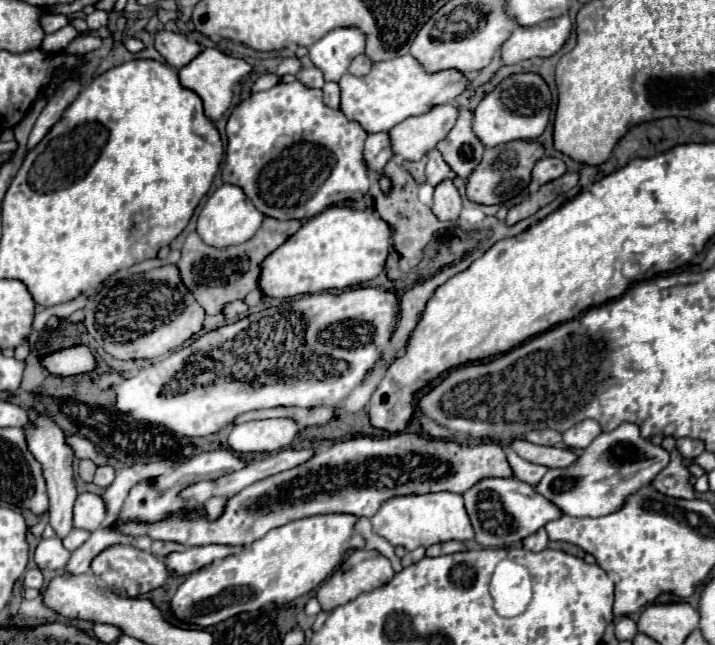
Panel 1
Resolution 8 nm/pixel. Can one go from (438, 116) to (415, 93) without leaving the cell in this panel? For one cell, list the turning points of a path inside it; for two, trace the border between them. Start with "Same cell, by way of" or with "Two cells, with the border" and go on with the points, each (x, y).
Two cells, with the border (388, 132), (389, 129), (398, 125), (407, 117), (428, 113), (437, 105), (454, 103)

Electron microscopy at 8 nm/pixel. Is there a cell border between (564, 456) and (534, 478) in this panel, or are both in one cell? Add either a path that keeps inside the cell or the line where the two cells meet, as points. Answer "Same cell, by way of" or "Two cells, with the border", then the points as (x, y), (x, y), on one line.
Two cells, with the border (507, 449), (513, 450), (525, 461), (530, 461), (537, 465), (545, 465), (548, 468)

